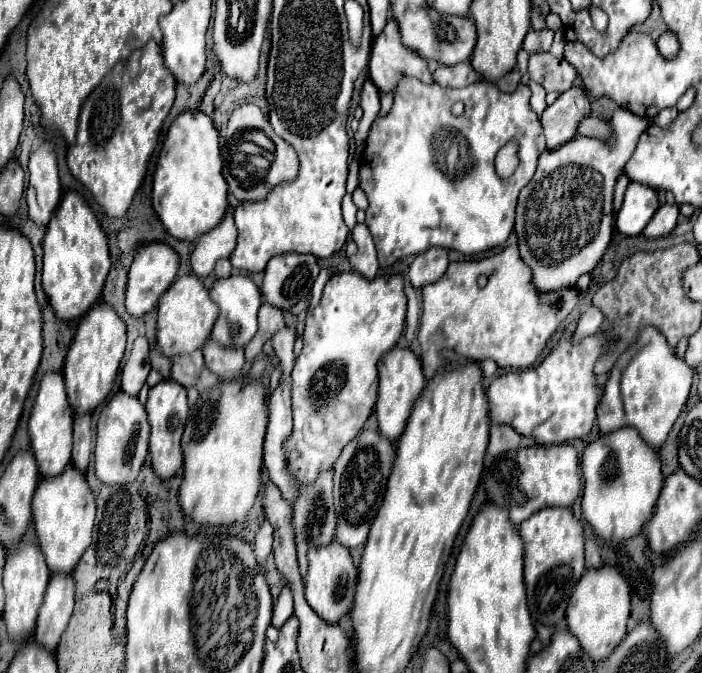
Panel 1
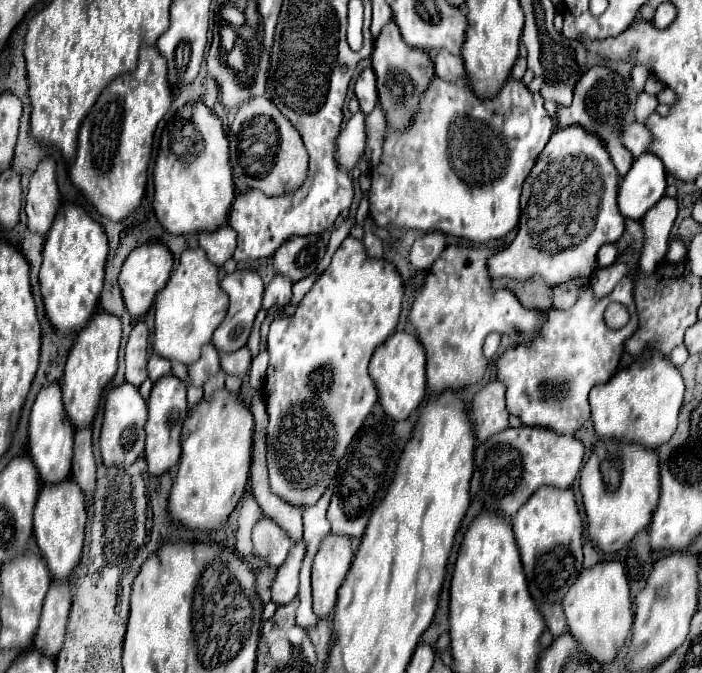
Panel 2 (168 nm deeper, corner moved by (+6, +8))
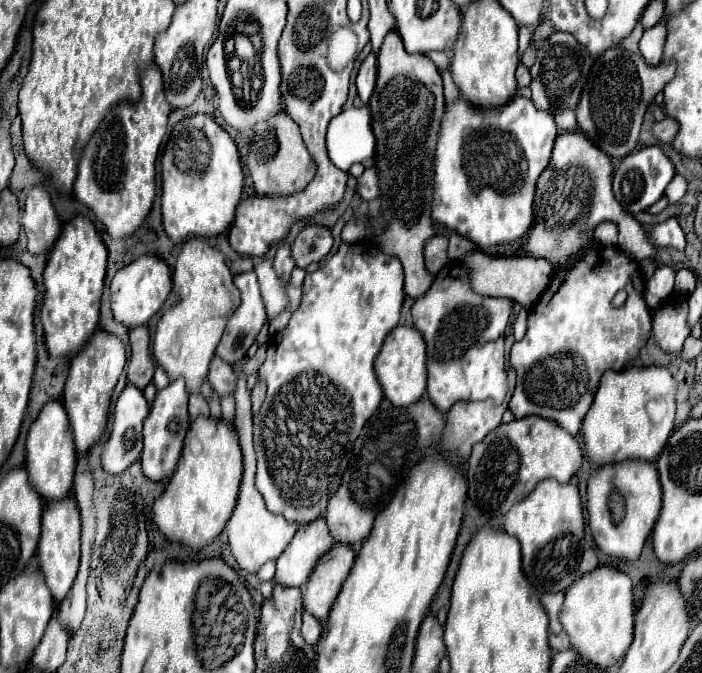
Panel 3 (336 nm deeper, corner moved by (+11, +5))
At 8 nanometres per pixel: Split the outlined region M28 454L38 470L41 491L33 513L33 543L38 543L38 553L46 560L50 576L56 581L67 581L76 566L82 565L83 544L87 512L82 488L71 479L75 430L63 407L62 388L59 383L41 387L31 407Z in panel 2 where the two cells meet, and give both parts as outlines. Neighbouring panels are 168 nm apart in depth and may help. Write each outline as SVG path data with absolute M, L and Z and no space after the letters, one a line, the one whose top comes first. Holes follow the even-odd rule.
M50 383L41 387L31 407L28 454L38 470L42 484L57 484L71 478L73 443L75 430L73 423L63 407L62 388L59 383Z
M73 479L57 484L42 484L33 513L33 543L38 543L38 553L46 560L50 576L56 581L67 581L76 566L82 565L87 506L82 488Z

